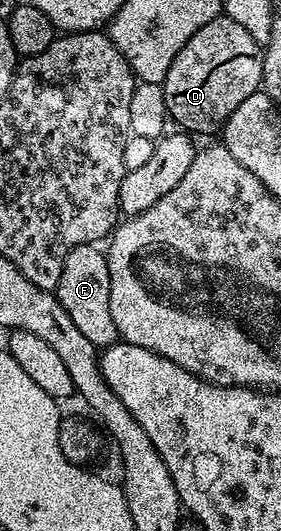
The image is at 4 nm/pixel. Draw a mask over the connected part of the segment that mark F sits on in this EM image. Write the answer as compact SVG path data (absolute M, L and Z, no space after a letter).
M97 245L77 246L68 252L64 260L64 272L60 272L60 284L57 288L58 299L72 316L72 324L84 332L87 340L92 340L96 348L113 346L119 341L116 320L112 320L112 304L110 303L110 273L105 253Z

